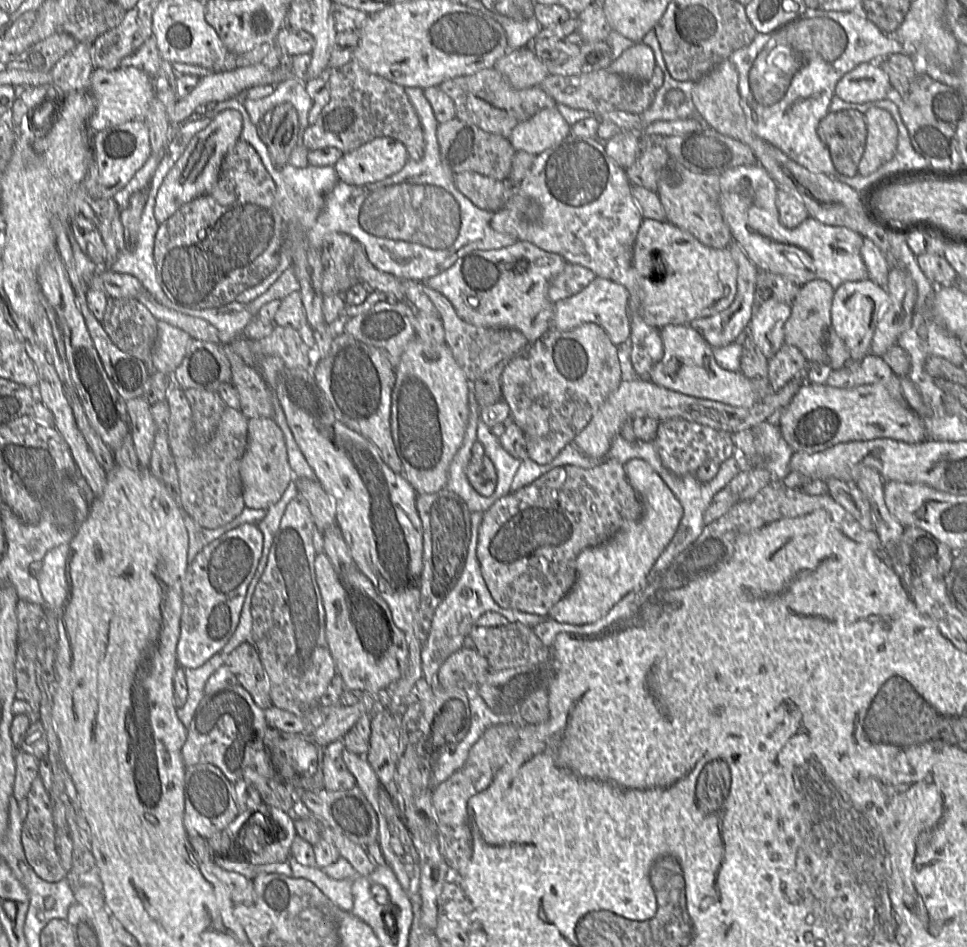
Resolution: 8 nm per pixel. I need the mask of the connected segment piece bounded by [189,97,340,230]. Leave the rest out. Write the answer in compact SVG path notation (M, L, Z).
M232 97L217 102L214 110L210 114L193 114L189 119L194 120L207 117L212 120L217 114L230 108L234 108L242 114L243 128L240 139L247 141L253 146L275 182L277 188L276 209L281 214L285 223L289 221L298 221L301 226L310 230L310 228L314 226L319 213L324 207L326 195L334 188L336 183L340 181L334 167L308 165L304 168L296 168L289 164L278 166L269 153L267 145L259 137L257 126L251 121L250 115L244 107L242 99L239 97Z

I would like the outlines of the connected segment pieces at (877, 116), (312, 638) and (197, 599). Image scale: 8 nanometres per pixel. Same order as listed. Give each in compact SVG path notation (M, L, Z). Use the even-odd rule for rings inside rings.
M872 107L864 113L867 138L857 174L868 176L888 163L895 155L898 144L898 127L891 114Z
M298 494L286 506L273 538L267 565L251 599L252 628L249 641L255 646L269 677L272 706L298 717L305 717L318 706L321 696L336 675L335 663L325 637L325 610L315 574L315 529L309 506Z
M245 523L207 544L188 564L182 583L180 635L176 647L178 665L200 667L228 642L237 628L262 550L262 532L256 524Z

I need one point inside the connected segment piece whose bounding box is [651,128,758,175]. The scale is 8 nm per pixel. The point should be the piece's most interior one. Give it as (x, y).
(707, 151)

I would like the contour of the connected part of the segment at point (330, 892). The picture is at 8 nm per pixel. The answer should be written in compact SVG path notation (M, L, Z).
M289 858L287 862L292 869L292 877L304 878L316 885L335 905L346 912L353 908L352 885L355 879L346 878L336 880L326 875L322 868L304 866Z

